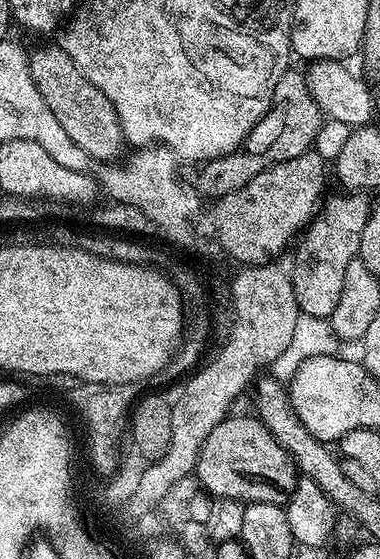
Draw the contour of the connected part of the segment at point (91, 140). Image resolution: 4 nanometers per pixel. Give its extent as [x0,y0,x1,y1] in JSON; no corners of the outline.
[29,45,124,161]

